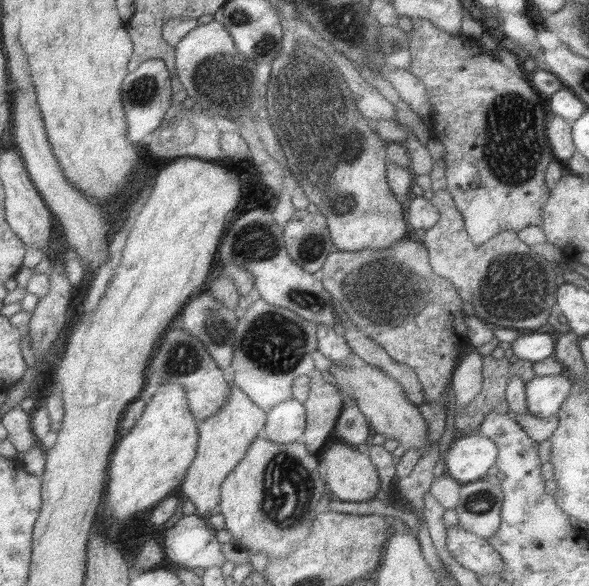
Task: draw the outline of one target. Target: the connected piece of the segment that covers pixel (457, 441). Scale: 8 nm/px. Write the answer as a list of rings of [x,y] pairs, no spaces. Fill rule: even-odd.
[[[478,433],[454,437],[454,443],[444,453],[444,469],[450,479],[464,483],[486,479],[490,467],[496,465],[496,443]]]

